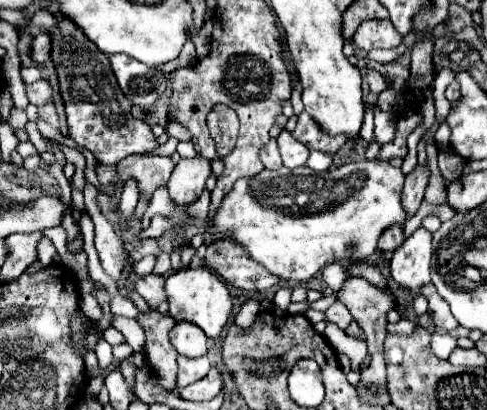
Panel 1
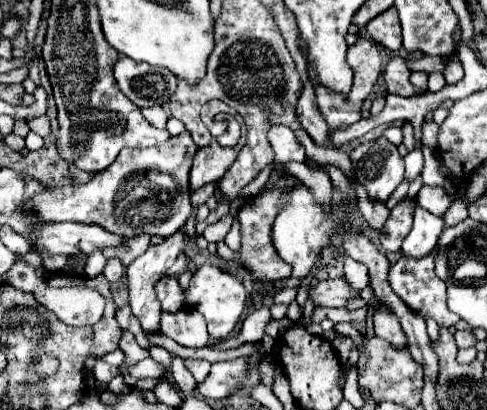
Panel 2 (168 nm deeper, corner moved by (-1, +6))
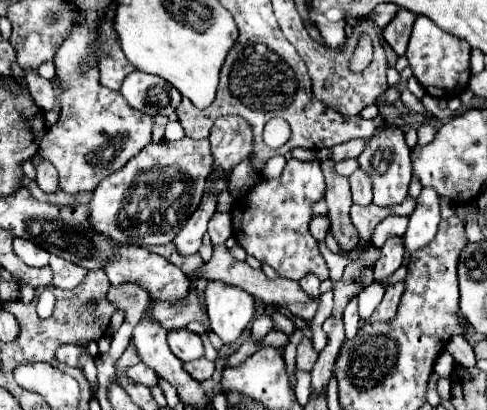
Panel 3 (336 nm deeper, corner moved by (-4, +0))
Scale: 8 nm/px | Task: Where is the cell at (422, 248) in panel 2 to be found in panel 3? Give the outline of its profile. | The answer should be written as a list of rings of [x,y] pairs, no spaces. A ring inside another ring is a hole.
[[[425,187],[417,199],[417,207],[409,219],[409,227],[405,233],[407,251],[425,247],[429,243],[429,239],[435,237],[439,221],[441,221],[439,195],[437,195],[437,191]]]

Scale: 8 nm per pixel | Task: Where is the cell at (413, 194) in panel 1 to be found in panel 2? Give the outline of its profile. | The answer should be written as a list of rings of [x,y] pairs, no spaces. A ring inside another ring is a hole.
[[[404,197],[390,213],[388,223],[380,231],[380,245],[384,251],[394,253],[400,249],[404,237],[410,233],[410,225],[414,219],[414,205],[416,199]]]

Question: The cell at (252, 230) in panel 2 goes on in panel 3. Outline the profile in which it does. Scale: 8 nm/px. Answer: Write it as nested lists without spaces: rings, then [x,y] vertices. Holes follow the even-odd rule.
[[[289,159],[281,177],[265,179],[243,193],[231,211],[237,243],[261,263],[271,265],[281,277],[299,281],[313,273],[319,281],[329,279],[329,267],[309,233],[311,207],[325,195],[325,179],[319,161]]]

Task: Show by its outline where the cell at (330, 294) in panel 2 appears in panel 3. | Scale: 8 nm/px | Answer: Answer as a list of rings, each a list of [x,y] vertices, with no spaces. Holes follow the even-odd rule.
[[[215,245],[215,247],[213,247],[213,257],[211,257],[205,265],[201,265],[201,269],[197,271],[197,275],[203,277],[203,279],[207,279],[207,281],[223,281],[223,283],[227,283],[227,285],[241,287],[241,289],[245,289],[247,293],[251,293],[253,297],[257,297],[259,301],[263,301],[265,305],[285,307],[285,309],[291,311],[291,315],[297,315],[297,317],[301,317],[301,319],[305,319],[305,321],[309,321],[309,319],[315,315],[315,311],[317,311],[317,301],[309,299],[309,297],[301,291],[301,287],[299,287],[297,281],[289,281],[289,279],[283,279],[283,277],[281,277],[281,279],[267,279],[261,269],[251,269],[245,261],[237,261],[237,259],[229,253],[229,249],[227,249],[225,245]]]

